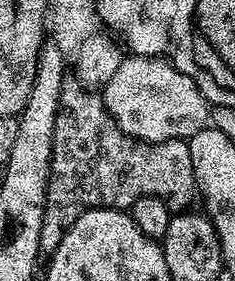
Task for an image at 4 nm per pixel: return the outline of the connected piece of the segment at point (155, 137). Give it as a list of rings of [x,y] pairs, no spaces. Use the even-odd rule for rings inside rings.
[[[128,55],[121,66],[117,66],[117,74],[113,74],[113,78],[109,78],[109,82],[103,85],[101,95],[104,108],[125,134],[129,134],[134,140],[148,140],[151,144],[166,140],[187,140],[200,132],[209,120],[208,102],[193,78],[175,69],[170,60],[158,56]]]

